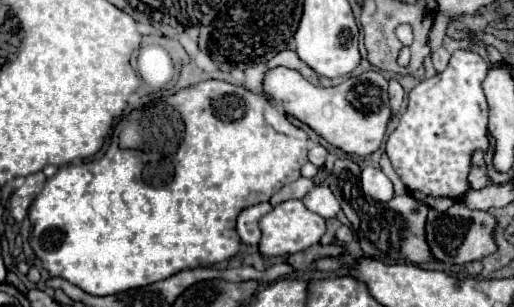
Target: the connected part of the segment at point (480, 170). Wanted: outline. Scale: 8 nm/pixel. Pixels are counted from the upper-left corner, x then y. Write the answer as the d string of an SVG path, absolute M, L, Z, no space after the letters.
M476 150L472 154L472 168L470 168L470 174L468 174L468 182L472 188L480 190L484 186L488 186L488 178L486 178L486 164L482 162L482 152Z

